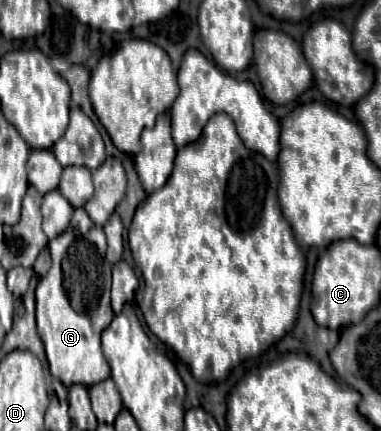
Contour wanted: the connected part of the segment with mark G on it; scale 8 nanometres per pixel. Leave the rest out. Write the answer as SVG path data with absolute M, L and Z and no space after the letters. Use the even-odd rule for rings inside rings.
M69 227L65 233L49 241L53 263L49 273L41 277L35 289L36 325L39 337L43 341L51 375L59 379L65 387L71 387L75 383L91 387L99 381L105 381L111 373L101 351L102 333L115 315L109 303L111 265L105 259L107 243L101 227L93 227L85 237L77 237L75 241L73 239L75 233ZM63 285L67 285L67 293L71 293L71 301L83 301L84 312L73 311L67 293L63 291Z

